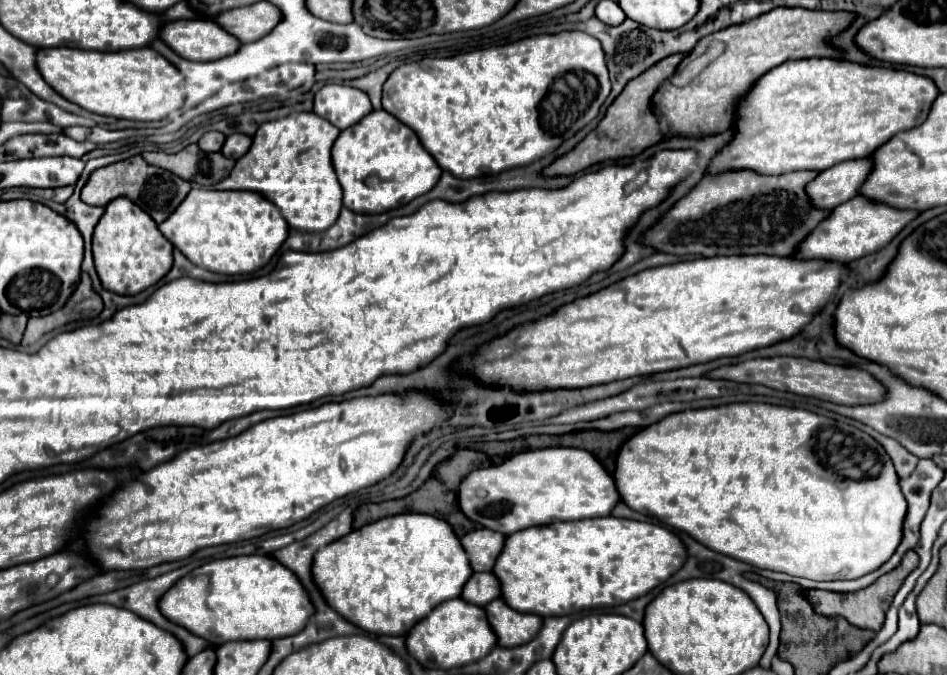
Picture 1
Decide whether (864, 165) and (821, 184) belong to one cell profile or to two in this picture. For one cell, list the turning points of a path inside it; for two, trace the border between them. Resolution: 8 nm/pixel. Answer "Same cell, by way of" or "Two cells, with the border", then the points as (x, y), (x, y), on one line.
Same cell, by way of (844, 175), (837, 186), (820, 186)

